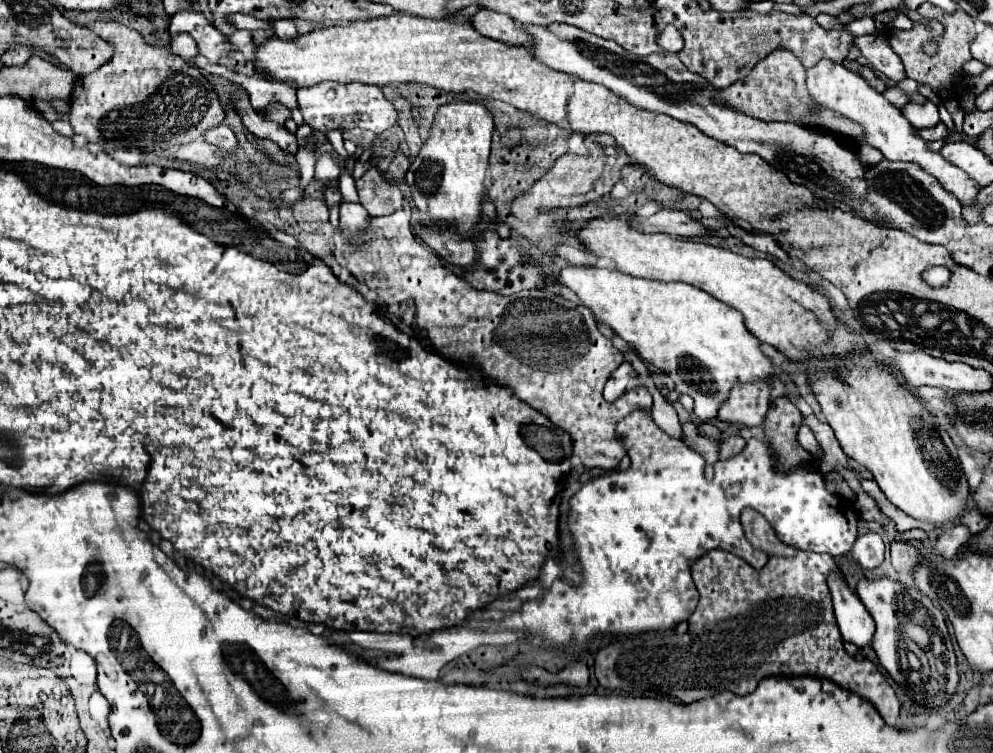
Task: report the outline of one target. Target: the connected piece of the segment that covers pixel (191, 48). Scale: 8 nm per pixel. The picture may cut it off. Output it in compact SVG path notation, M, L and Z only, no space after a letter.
M179 32L179 34L173 34L171 40L169 40L169 46L171 46L171 52L181 56L183 60L187 62L193 62L197 56L199 56L199 48L197 44L193 42L193 38L185 32Z

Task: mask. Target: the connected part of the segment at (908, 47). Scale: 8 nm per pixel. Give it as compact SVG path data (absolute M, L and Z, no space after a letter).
M929 2L921 4L921 6L917 8L917 12L919 12L923 18L935 18L935 20L939 20L939 22L945 26L945 34L943 34L943 38L939 38L939 52L933 54L933 56L929 56L929 54L923 52L923 44L929 42L929 36L931 36L931 34L927 32L927 28L925 28L921 22L913 22L913 28L911 28L911 30L897 30L897 28L893 28L885 38L887 38L889 46L893 48L893 52L901 58L901 62L903 62L903 66L905 66L905 74L907 74L909 78L915 78L919 84L931 86L931 90L933 90L935 94L939 94L941 88L959 88L959 90L965 90L963 86L959 86L959 84L955 82L955 78L959 76L961 66L963 66L967 60L971 60L969 42L977 36L973 18L971 18L967 12L963 12L961 8L957 8L953 14L947 14L947 12L935 8L935 6L929 4Z

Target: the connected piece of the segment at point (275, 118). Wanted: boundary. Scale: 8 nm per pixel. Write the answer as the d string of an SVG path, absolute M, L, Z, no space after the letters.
M271 102L271 104L267 104L267 106L263 108L261 118L263 118L263 120L277 122L277 124L285 124L285 122L291 118L291 114L293 114L293 110L287 108L285 104L281 104L281 102Z

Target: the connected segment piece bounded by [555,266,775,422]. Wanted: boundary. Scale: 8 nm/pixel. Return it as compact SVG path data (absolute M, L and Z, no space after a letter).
M565 266L555 278L573 290L603 326L631 344L641 360L667 372L675 382L675 400L681 394L691 396L695 400L693 412L703 422L717 416L721 396L735 382L775 376L771 360L761 352L759 340L745 328L741 314L695 286L645 280L599 266Z

